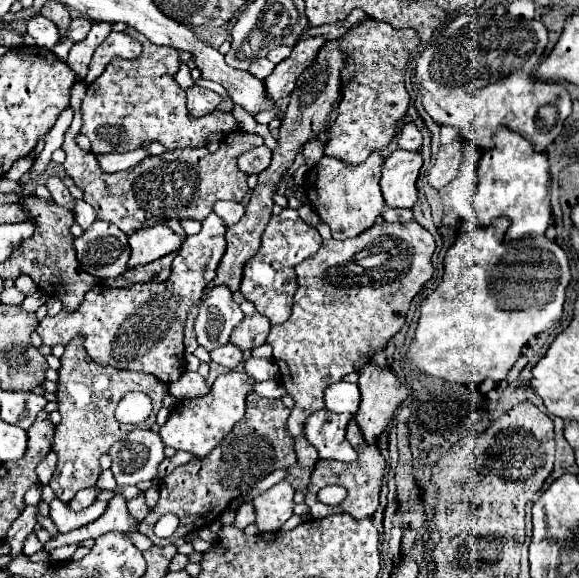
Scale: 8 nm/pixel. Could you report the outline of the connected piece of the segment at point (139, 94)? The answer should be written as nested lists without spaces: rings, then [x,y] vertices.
[[[127,28],[127,34],[141,42],[141,56],[135,60],[113,60],[87,88],[87,96],[81,104],[81,134],[91,140],[91,152],[129,152],[141,148],[147,140],[155,140],[169,150],[201,146],[211,132],[229,134],[237,130],[233,114],[207,114],[203,118],[191,118],[185,108],[185,90],[175,82],[181,66],[179,52],[149,42],[133,28]]]

